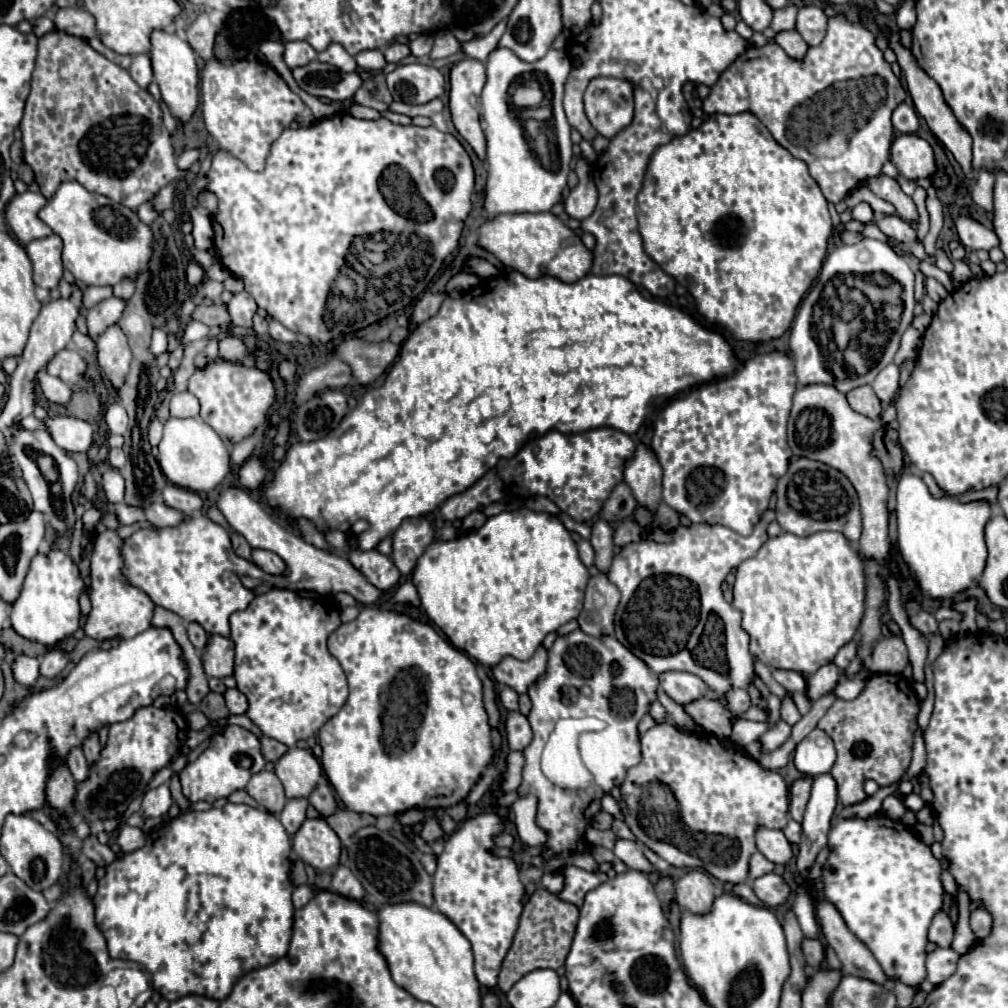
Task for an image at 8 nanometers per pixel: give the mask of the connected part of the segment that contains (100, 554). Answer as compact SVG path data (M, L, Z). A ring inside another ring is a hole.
M101 530L93 538L91 584L89 584L91 612L87 616L83 630L89 638L97 642L113 640L113 638L133 638L151 626L155 604L143 590L137 590L137 586L125 582L121 546L123 546L123 538L115 530Z

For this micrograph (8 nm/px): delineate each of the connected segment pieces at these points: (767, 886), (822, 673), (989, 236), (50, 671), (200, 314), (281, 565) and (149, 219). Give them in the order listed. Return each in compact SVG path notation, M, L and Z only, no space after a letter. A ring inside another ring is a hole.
M775 872L765 874L765 876L761 876L761 878L755 878L755 880L751 882L751 886L753 886L753 890L755 890L755 896L757 896L763 904L767 904L767 906L771 906L771 908L785 904L787 898L789 898L789 894L791 894L791 888L787 886L787 882L785 882L781 876L777 876Z
M831 662L821 666L809 680L807 680L807 696L811 700L817 700L821 696L825 696L827 692L831 692L831 688L835 688L835 684L839 682L839 674L841 670Z
M959 214L955 218L955 226L957 226L961 244L969 250L991 250L999 244L999 238L995 236L995 232L985 224L973 220L971 216Z
M51 650L41 658L41 676L55 678L65 672L67 664L69 664L67 656L61 650Z
M215 304L215 306L197 306L193 316L193 320L205 322L207 326L221 326L229 322L229 312L223 304Z
M251 550L251 560L255 562L255 566L259 566L267 574L283 574L285 572L285 562L269 550Z
M151 201L143 203L137 210L139 219L145 224L151 224L159 214L153 209Z

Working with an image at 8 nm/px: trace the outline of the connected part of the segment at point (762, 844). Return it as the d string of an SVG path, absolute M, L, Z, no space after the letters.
M759 828L755 834L755 840L757 840L757 850L773 864L787 864L793 856L791 844L781 830Z

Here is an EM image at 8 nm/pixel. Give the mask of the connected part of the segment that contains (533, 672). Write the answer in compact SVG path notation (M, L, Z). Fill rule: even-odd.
M539 646L529 660L517 660L513 656L503 658L492 670L493 679L498 684L507 684L515 692L525 694L527 688L545 672L547 650Z

